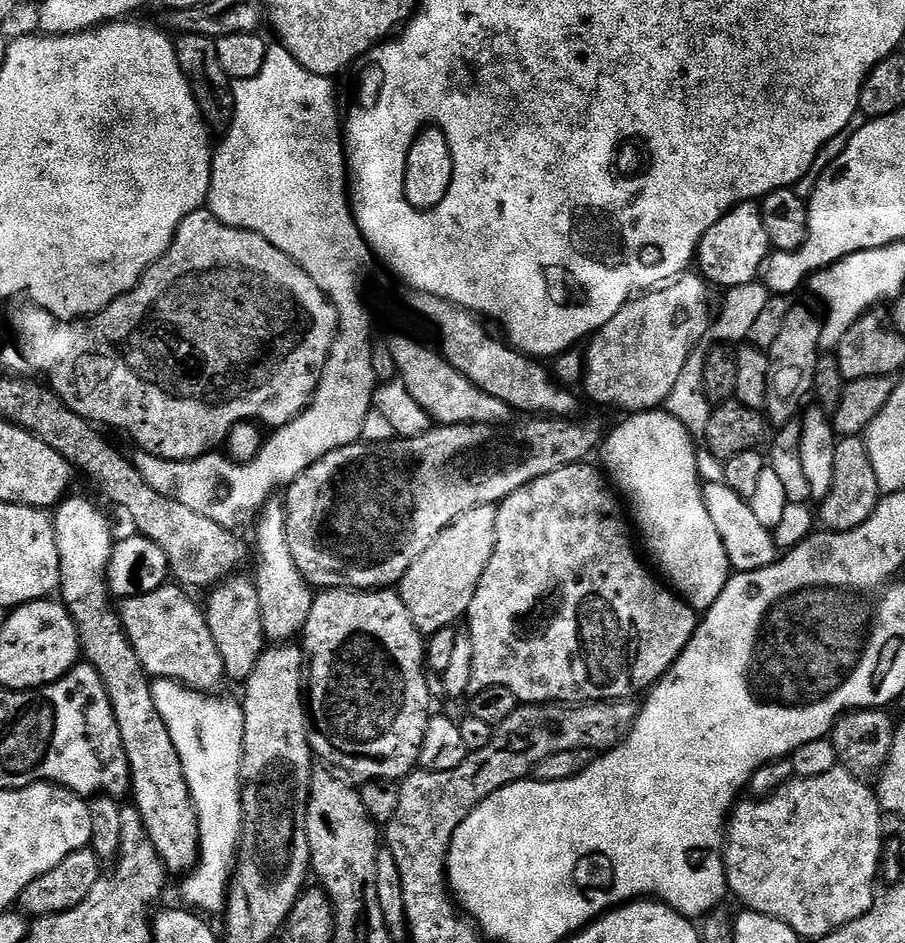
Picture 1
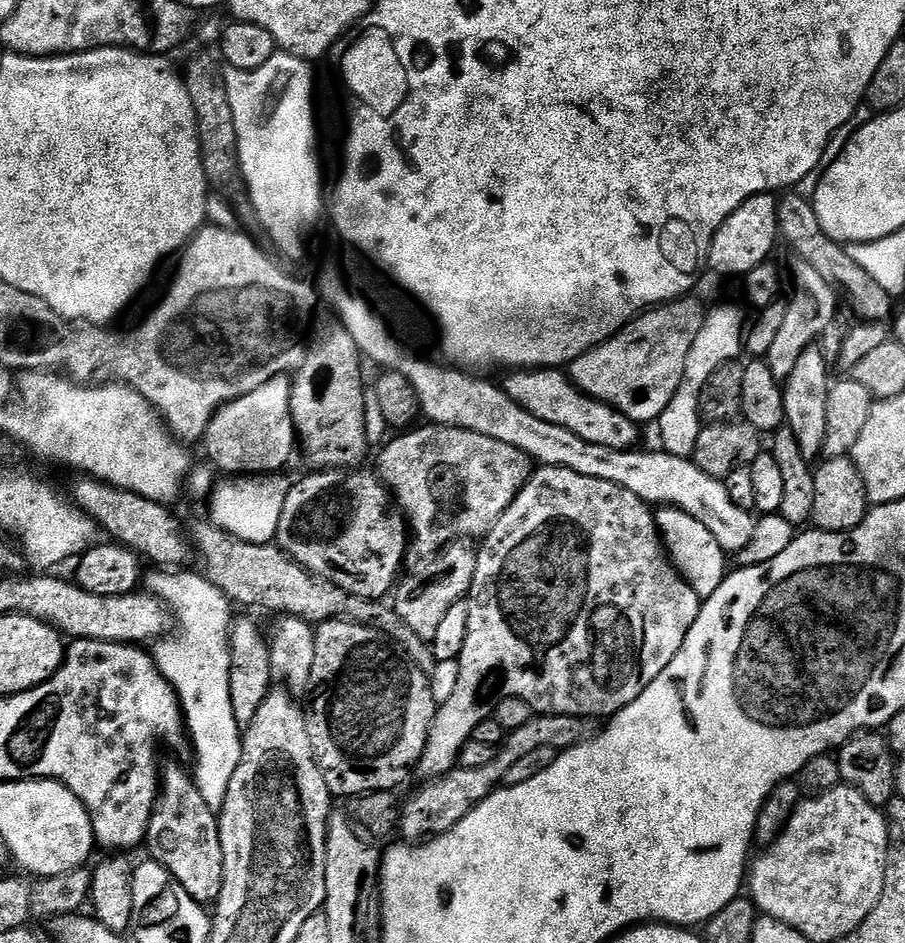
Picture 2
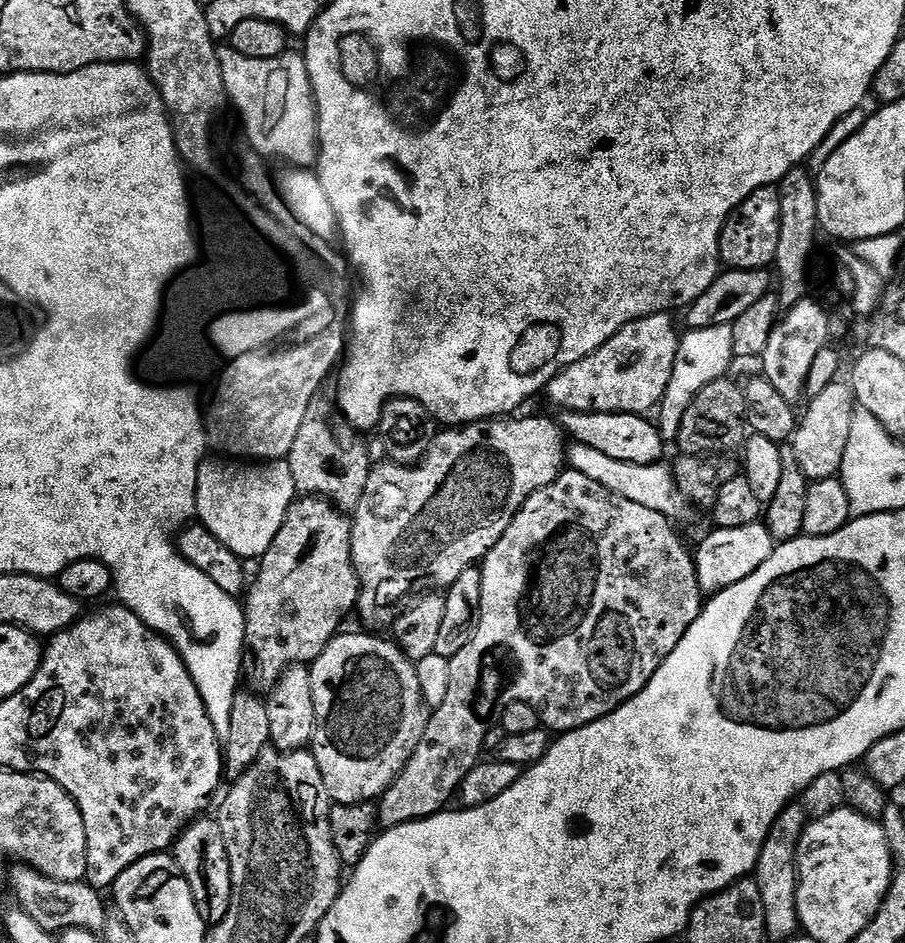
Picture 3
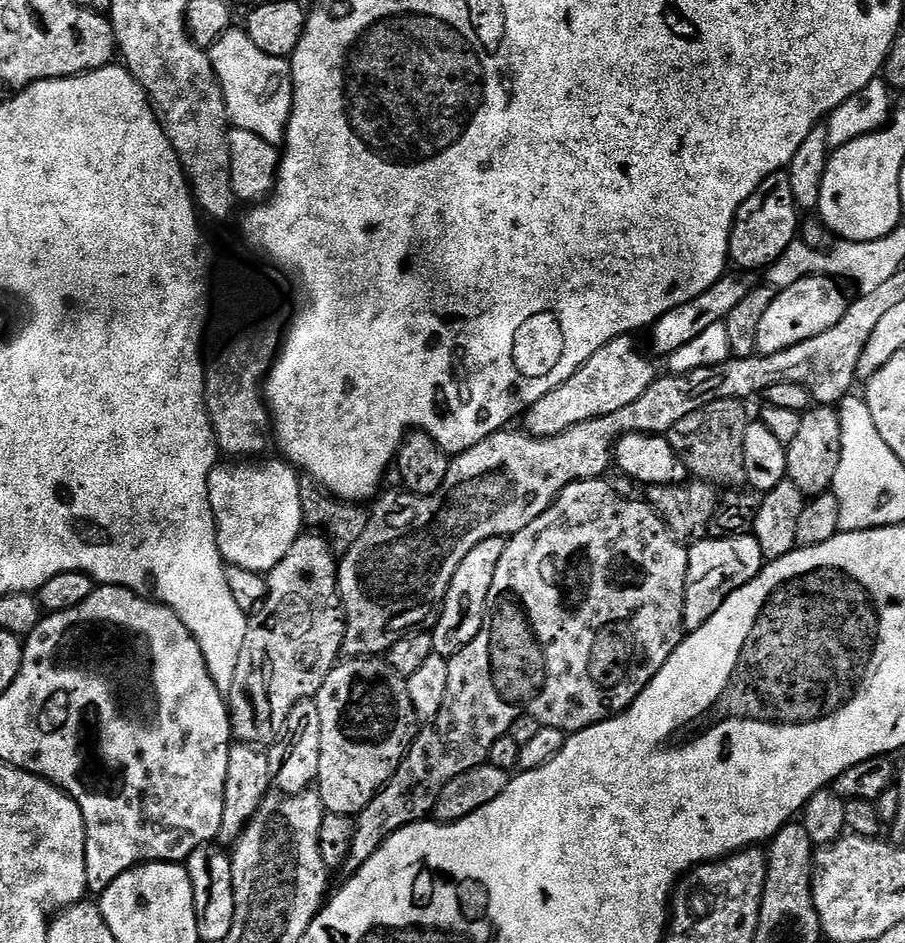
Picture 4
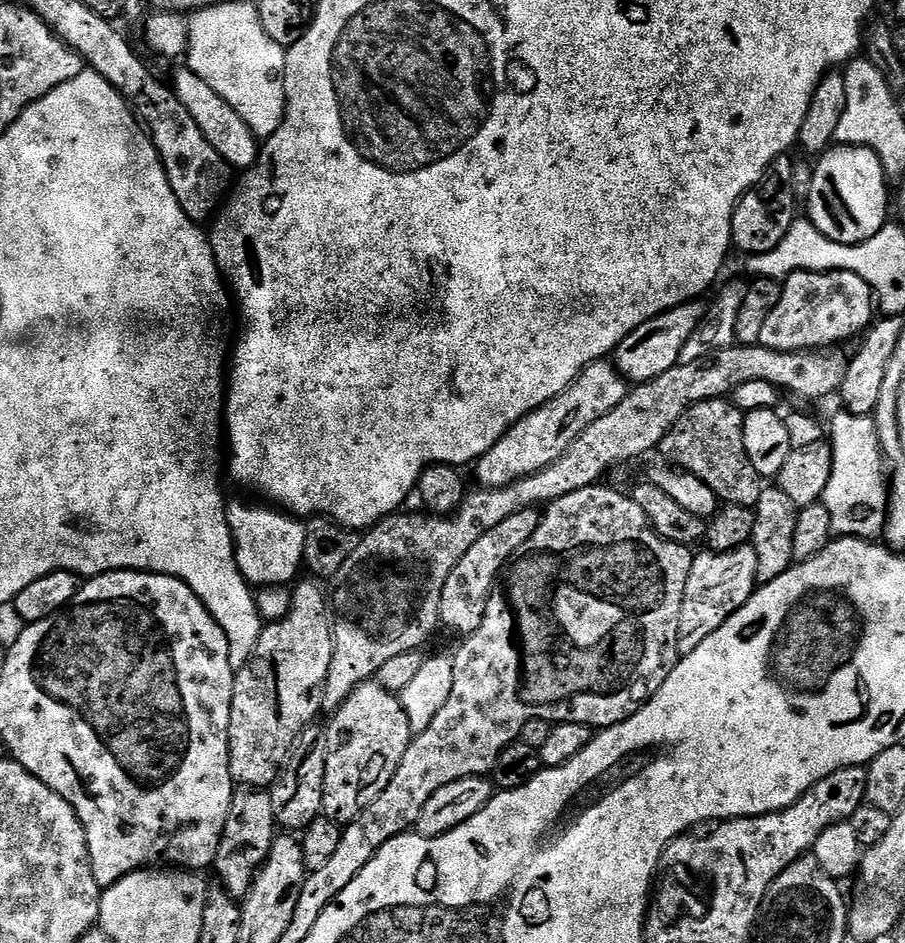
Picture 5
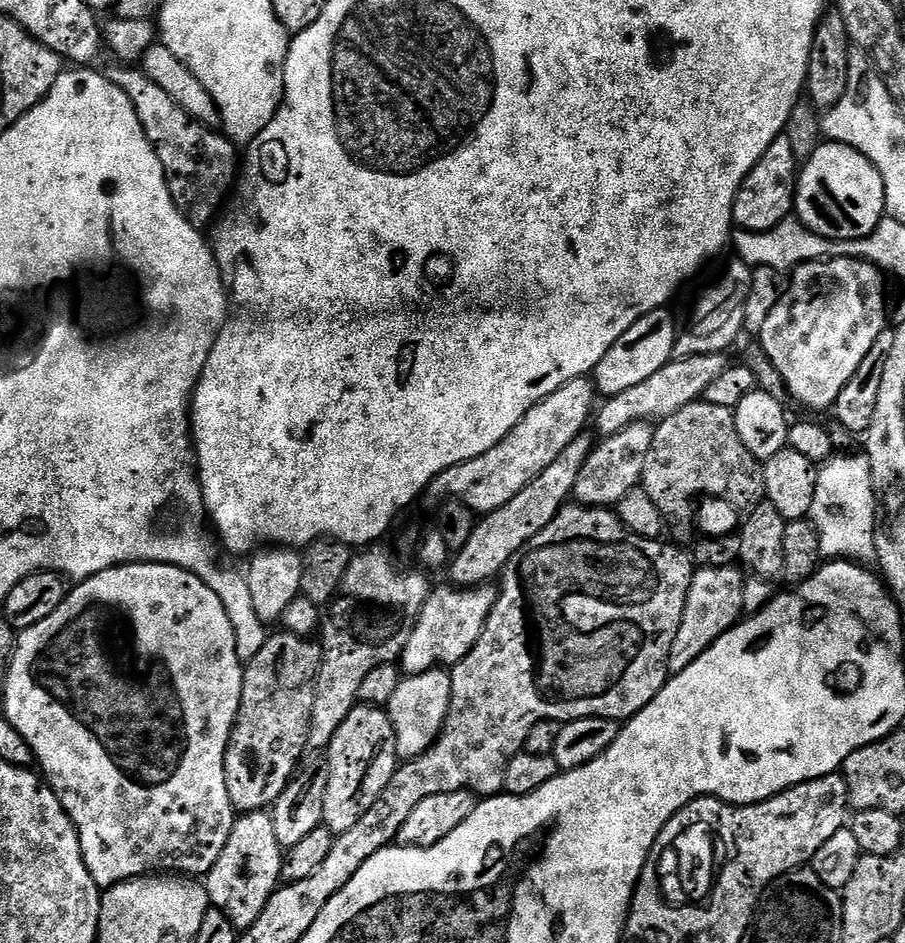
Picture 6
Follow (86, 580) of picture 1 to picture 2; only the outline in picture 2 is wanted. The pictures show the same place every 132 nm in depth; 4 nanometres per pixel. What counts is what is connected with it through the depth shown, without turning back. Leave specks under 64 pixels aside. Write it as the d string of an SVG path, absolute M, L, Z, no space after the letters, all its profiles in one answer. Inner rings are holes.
M176 764L163 765L156 805L148 823L147 855L170 870L174 879L202 906L215 905L222 890L222 842L217 813L206 806L195 779Z

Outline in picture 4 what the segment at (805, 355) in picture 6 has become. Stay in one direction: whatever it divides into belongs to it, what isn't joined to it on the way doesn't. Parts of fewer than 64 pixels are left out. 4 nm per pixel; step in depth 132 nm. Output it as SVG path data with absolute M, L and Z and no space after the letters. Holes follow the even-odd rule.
M819 275L803 276L798 282L794 282L794 286L779 289L766 314L763 315L762 322L758 325L757 353L762 356L778 354L778 350L798 346L798 342L806 342L806 338L818 338L818 334L830 330L830 326L838 326L838 322L842 322L850 303L849 297L844 297L844 292L839 287L843 288L833 277Z

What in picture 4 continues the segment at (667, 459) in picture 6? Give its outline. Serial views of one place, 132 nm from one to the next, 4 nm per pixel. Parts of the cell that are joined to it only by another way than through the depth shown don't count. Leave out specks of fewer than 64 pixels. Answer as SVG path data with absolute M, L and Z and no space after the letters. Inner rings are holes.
M715 400L694 414L686 414L666 433L670 446L682 458L689 473L697 480L716 485L720 490L740 490L747 485L746 457L742 454L742 438L746 438L746 426L750 416L738 400Z

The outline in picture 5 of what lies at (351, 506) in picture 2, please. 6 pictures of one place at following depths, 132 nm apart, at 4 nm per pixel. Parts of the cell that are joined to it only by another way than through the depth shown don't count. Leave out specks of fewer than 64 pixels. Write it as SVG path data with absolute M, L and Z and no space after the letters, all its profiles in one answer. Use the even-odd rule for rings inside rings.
M311 579L291 589L291 604L284 617L265 623L254 646L252 656L236 672L234 694L230 706L228 731L228 769L233 781L248 790L264 790L276 780L296 735L307 726L315 714L312 695L321 691L332 657L332 625L326 611L326 592Z

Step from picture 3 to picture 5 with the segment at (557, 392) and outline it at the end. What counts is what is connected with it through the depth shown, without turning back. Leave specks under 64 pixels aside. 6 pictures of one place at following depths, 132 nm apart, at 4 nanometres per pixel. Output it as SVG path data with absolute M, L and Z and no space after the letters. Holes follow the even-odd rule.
M607 359L595 360L562 394L541 408L528 412L518 423L504 431L504 437L494 442L494 446L490 446L490 450L475 461L475 483L485 488L504 488L515 480L550 466L583 434L586 426L610 414L610 410L617 408L629 391L629 385L616 371L615 363Z

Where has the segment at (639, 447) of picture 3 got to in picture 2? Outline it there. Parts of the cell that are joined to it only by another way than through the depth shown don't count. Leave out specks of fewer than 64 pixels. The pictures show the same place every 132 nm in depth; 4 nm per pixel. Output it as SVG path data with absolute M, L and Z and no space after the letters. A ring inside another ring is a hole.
M537 368L535 370L512 370L502 382L505 395L509 396L522 410L534 414L534 418L542 418L542 422L550 422L550 426L562 426L562 430L570 430L570 434L578 434L582 442L594 442L594 446L606 446L610 450L627 452L637 447L641 429L636 421L622 414L617 408L595 400L580 391L563 371L556 368Z

